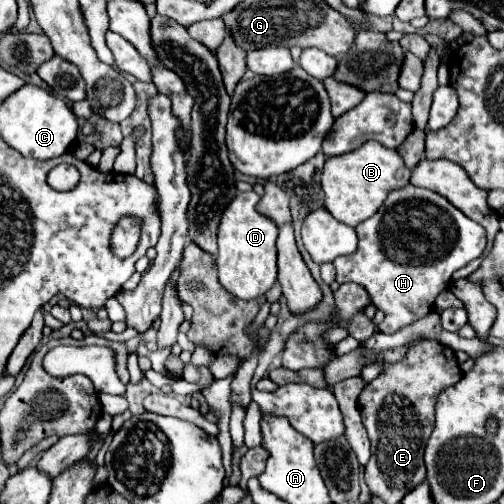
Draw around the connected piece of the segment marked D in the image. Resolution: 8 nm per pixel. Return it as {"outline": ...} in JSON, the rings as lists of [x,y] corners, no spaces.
{"outline":[[[238,192],[236,200],[228,204],[224,216],[220,218],[218,228],[218,270],[220,270],[220,284],[234,296],[242,300],[252,300],[264,296],[272,284],[276,282],[276,236],[278,226],[272,218],[260,214],[256,210],[260,196],[250,192]]]}

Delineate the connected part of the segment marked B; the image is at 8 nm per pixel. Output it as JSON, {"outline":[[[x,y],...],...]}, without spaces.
{"outline":[[[368,142],[354,152],[328,158],[322,170],[322,190],[326,194],[326,210],[348,226],[358,226],[370,218],[386,200],[390,190],[402,188],[410,182],[410,170],[396,150],[388,150],[378,142]]]}

